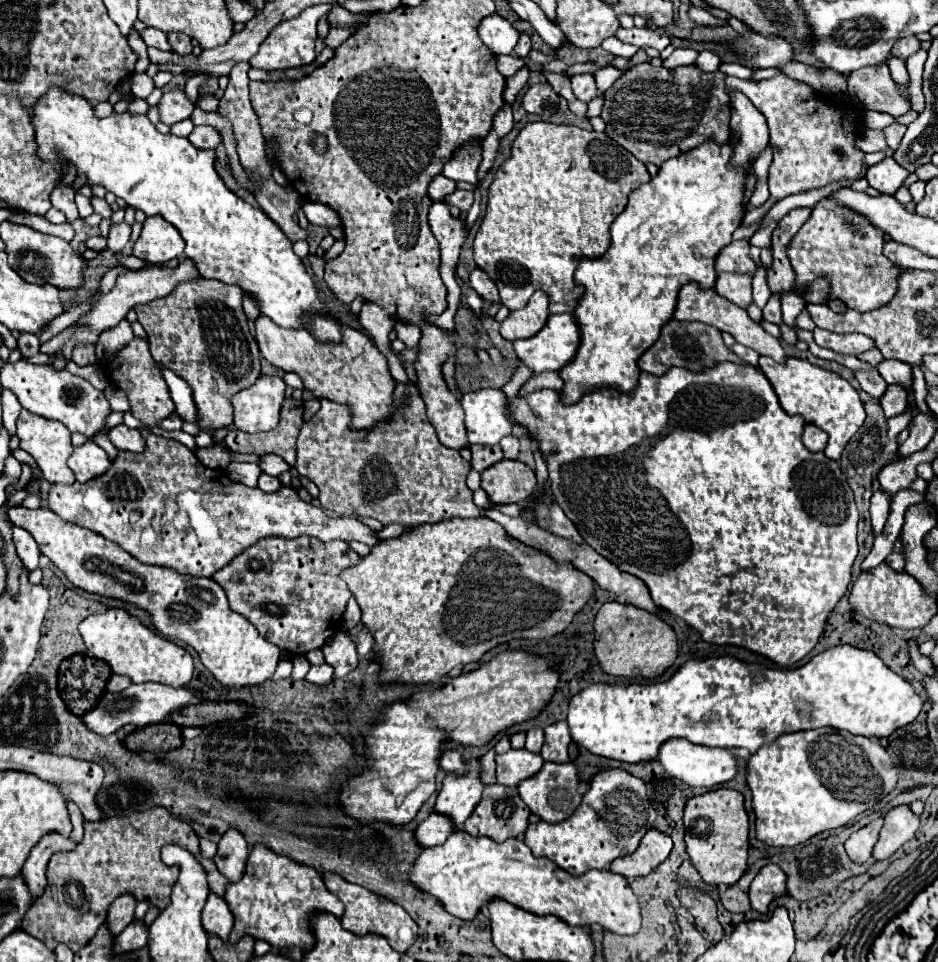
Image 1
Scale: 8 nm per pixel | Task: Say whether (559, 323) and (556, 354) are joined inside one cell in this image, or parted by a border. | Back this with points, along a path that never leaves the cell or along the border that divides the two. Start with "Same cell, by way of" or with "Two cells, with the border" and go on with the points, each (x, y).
Same cell, by way of (558, 339)

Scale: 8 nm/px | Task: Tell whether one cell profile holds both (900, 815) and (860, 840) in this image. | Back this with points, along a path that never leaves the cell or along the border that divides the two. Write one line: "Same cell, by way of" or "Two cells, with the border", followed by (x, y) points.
Two cells, with the border (872, 861), (874, 846), (876, 845), (876, 842), (878, 842), (879, 840), (879, 833), (882, 829), (882, 826), (884, 825), (883, 816)

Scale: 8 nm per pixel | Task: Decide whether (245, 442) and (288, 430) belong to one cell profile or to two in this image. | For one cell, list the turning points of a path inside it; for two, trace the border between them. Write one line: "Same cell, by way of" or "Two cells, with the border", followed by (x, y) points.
Same cell, by way of (266, 442)

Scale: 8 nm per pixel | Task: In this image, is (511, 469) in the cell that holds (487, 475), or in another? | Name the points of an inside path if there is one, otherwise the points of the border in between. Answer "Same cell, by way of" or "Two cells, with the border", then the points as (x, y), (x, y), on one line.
Same cell, by way of (501, 471)

